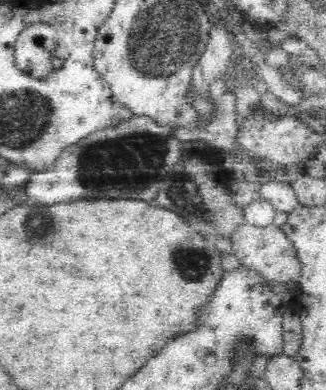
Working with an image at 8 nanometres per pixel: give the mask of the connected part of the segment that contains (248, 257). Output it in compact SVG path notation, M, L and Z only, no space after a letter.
M245 224L241 226L233 236L231 236L231 252L241 261L243 266L255 268L267 280L275 282L299 282L303 276L303 266L297 256L297 247L289 239L282 227L275 224L269 226L255 226Z

